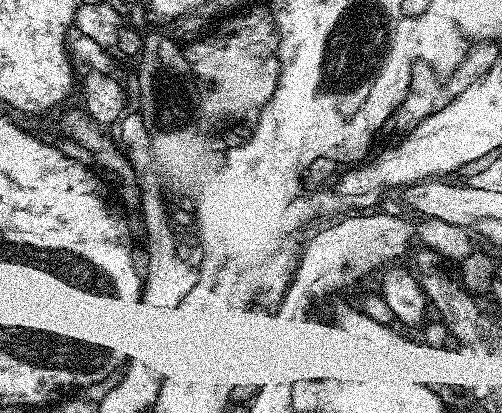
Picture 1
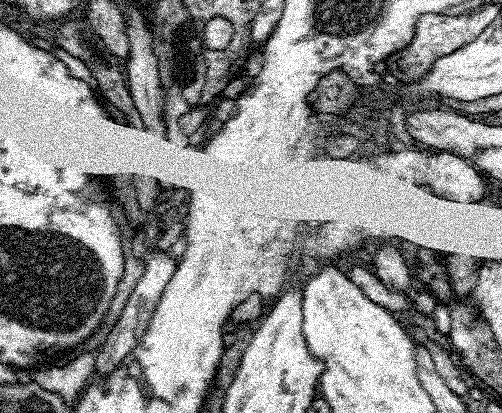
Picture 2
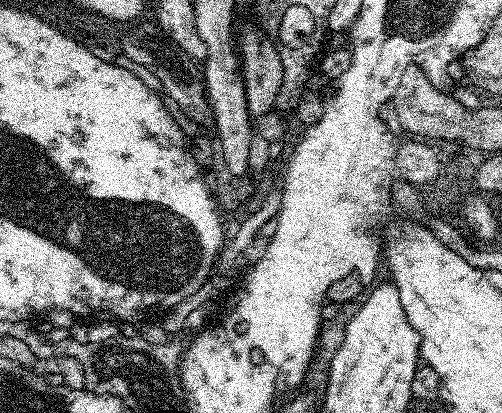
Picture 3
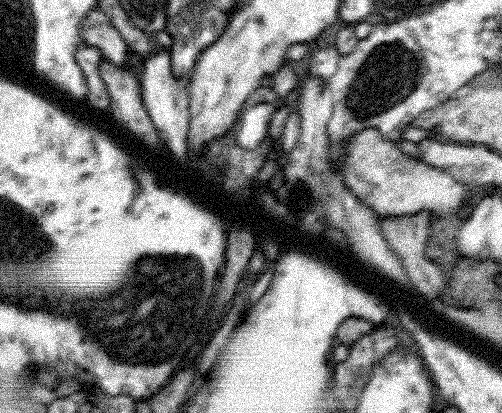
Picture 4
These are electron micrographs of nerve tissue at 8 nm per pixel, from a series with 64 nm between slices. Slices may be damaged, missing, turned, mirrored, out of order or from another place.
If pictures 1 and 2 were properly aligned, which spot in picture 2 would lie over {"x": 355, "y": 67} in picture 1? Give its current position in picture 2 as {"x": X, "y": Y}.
{"x": 349, "y": 14}

